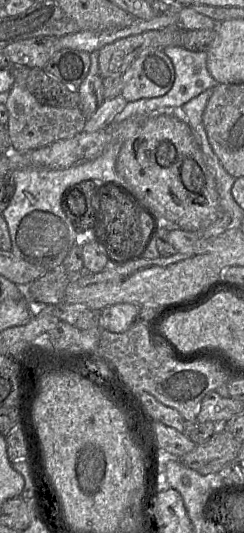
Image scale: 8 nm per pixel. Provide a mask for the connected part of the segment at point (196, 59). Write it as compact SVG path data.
M168 46L163 49L163 52L170 58L175 69L175 81L171 90L159 97L127 102L121 113L114 118L113 123L131 112L135 112L137 115L152 115L167 108L181 109L191 99L218 85L207 69L207 52L193 52L181 46Z

